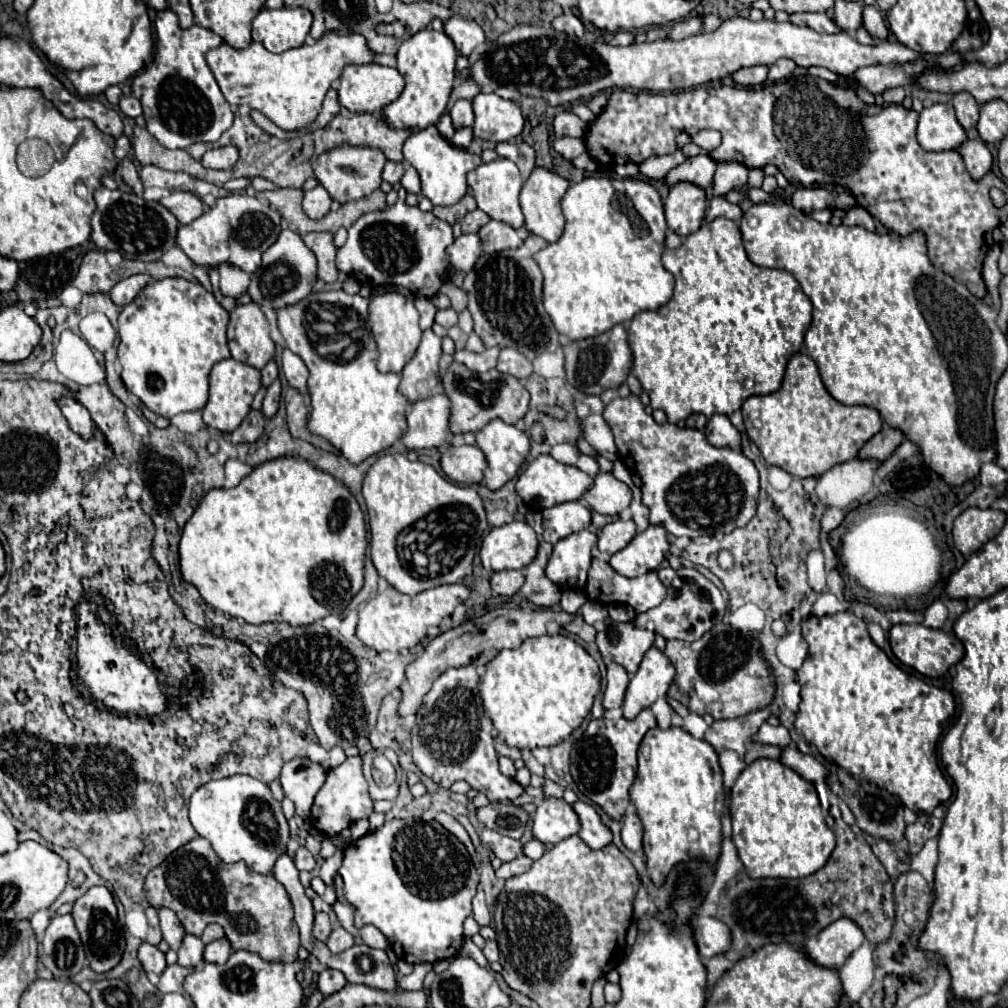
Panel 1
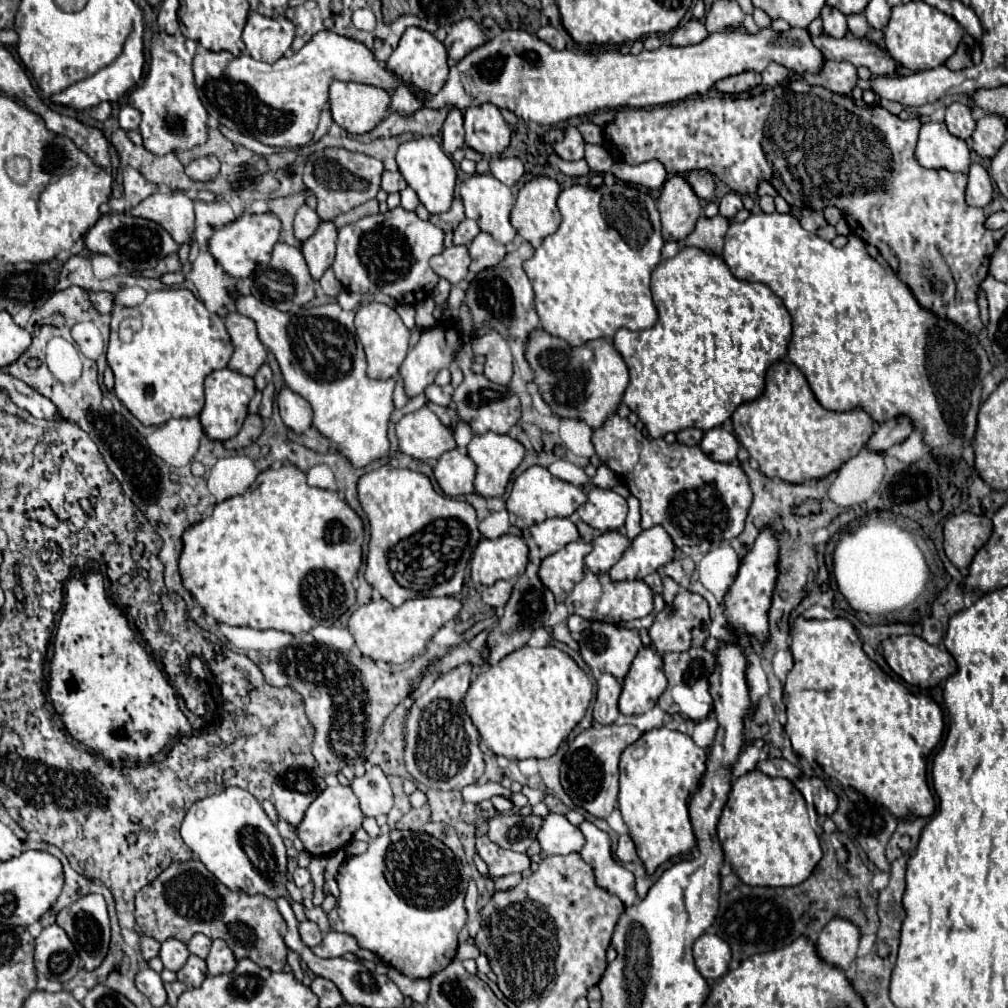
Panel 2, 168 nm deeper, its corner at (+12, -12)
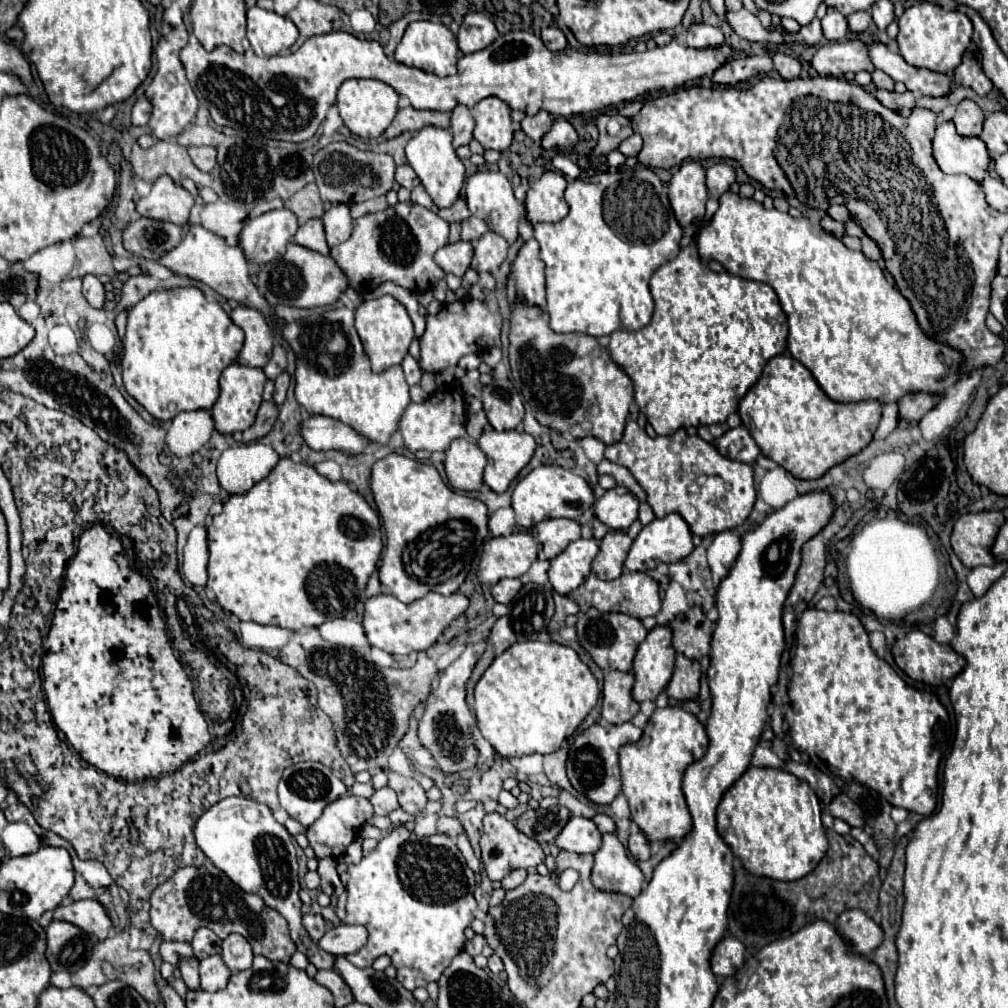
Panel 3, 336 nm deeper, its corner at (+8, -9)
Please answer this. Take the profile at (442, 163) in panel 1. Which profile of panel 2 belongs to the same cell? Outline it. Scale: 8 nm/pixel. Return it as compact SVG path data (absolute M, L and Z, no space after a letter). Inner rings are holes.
M419 137L403 143L397 151L397 165L403 177L407 179L409 187L417 193L419 201L427 207L429 213L445 213L451 207L455 183L457 183L455 165L451 157L443 153L441 145L433 137Z

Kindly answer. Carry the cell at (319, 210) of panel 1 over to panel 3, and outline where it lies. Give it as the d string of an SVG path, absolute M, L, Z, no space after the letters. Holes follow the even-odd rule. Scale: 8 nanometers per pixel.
M311 218L303 226L299 226L299 230L295 234L295 242L299 246L315 250L323 256L329 256L329 246L325 242L325 232L323 232L323 222L319 218Z

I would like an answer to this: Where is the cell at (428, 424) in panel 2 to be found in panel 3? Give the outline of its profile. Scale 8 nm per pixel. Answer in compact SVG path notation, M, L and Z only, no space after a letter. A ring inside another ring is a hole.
M439 388L425 402L421 402L421 404L411 402L407 406L407 410L403 412L403 418L399 422L399 430L403 434L405 446L411 452L417 452L417 450L425 450L425 452L443 450L445 452L455 438L465 436L465 422L467 422L467 412L465 412L461 394L455 390L449 390L449 388Z

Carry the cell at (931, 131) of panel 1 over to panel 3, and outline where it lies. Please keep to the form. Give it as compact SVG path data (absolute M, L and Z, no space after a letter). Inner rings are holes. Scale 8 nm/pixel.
M943 122L935 130L933 158L945 174L967 174L981 182L987 174L989 152L981 138L957 134L953 122Z

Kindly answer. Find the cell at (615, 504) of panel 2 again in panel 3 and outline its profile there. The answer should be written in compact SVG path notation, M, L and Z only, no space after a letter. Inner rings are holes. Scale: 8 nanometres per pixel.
M615 486L595 502L595 516L613 530L627 530L637 520L639 500L627 488Z

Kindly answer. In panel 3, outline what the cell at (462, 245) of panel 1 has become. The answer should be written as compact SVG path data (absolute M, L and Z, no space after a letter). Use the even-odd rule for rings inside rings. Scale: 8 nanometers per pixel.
M457 242L457 244L447 244L435 252L435 262L443 268L445 274L455 274L463 276L465 270L469 268L473 258L473 246L471 242Z

